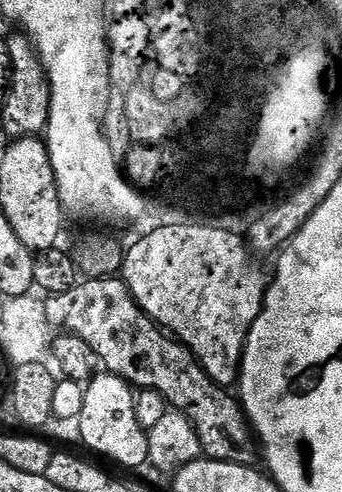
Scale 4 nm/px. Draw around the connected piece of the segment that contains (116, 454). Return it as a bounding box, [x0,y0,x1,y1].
[75,371,149,469]

